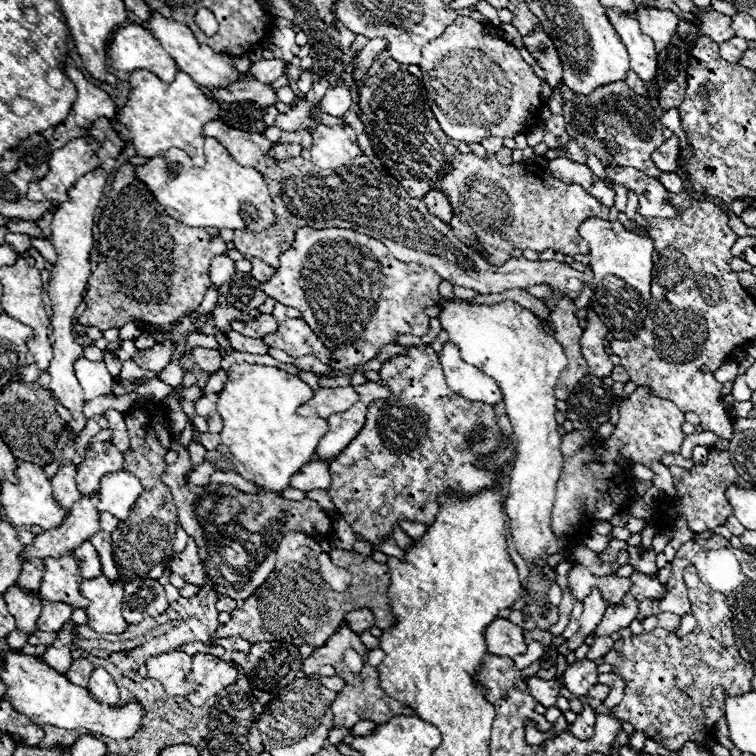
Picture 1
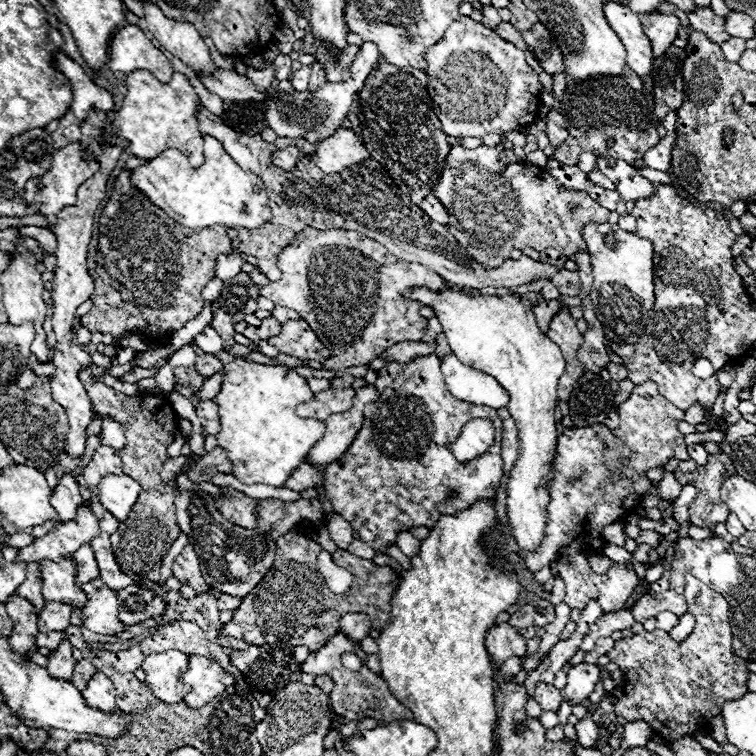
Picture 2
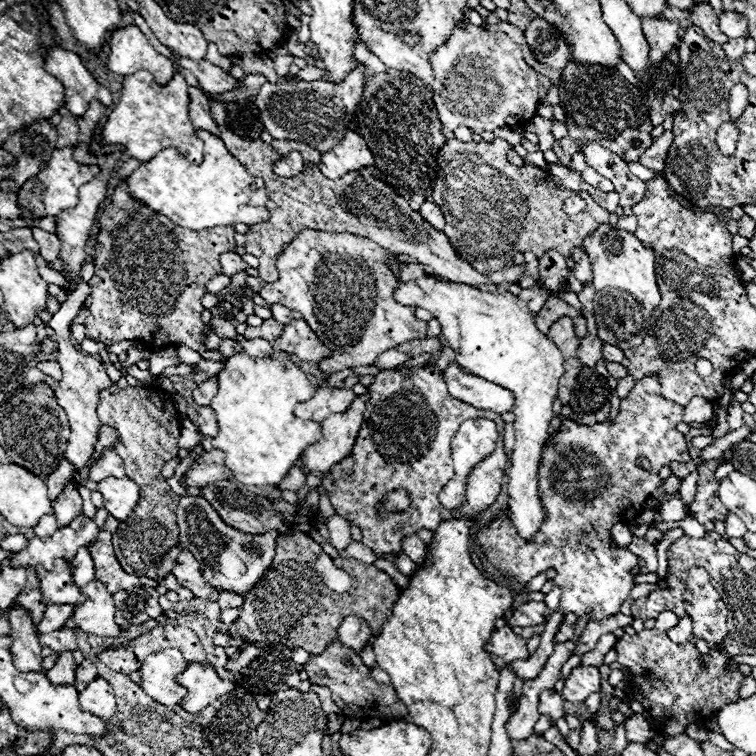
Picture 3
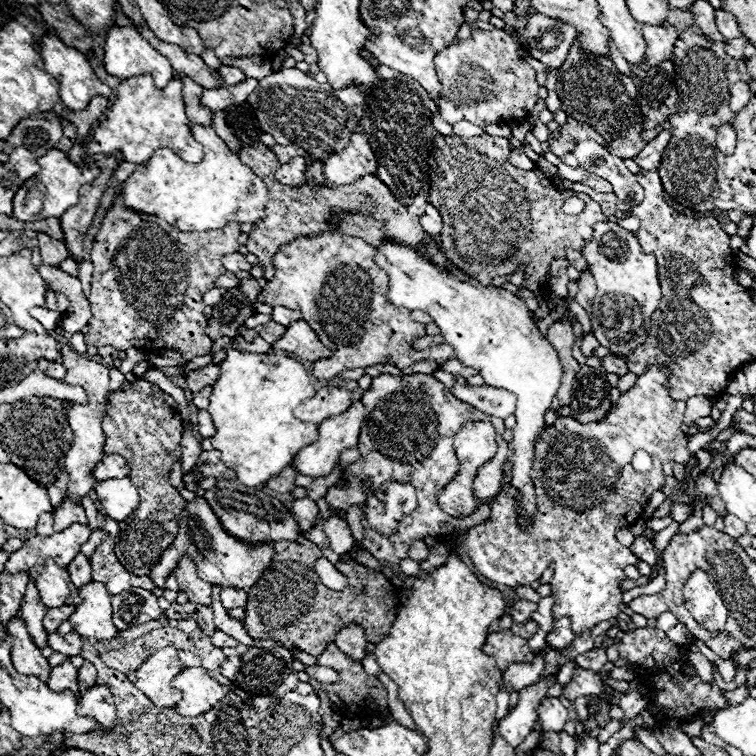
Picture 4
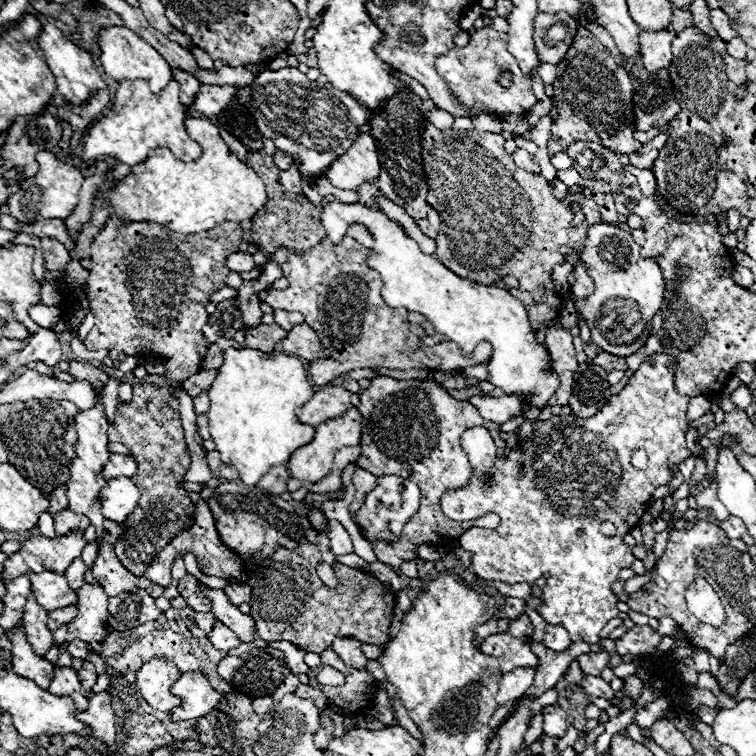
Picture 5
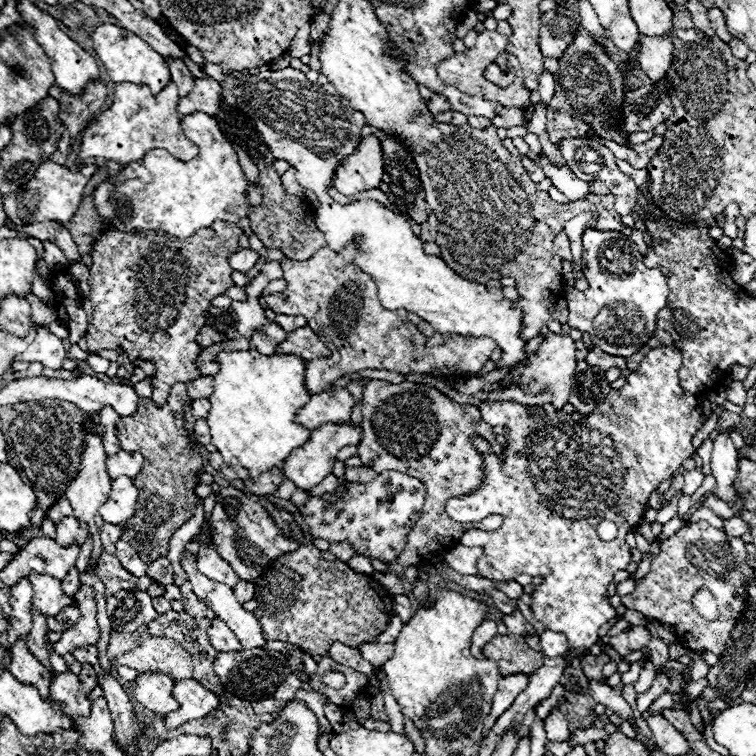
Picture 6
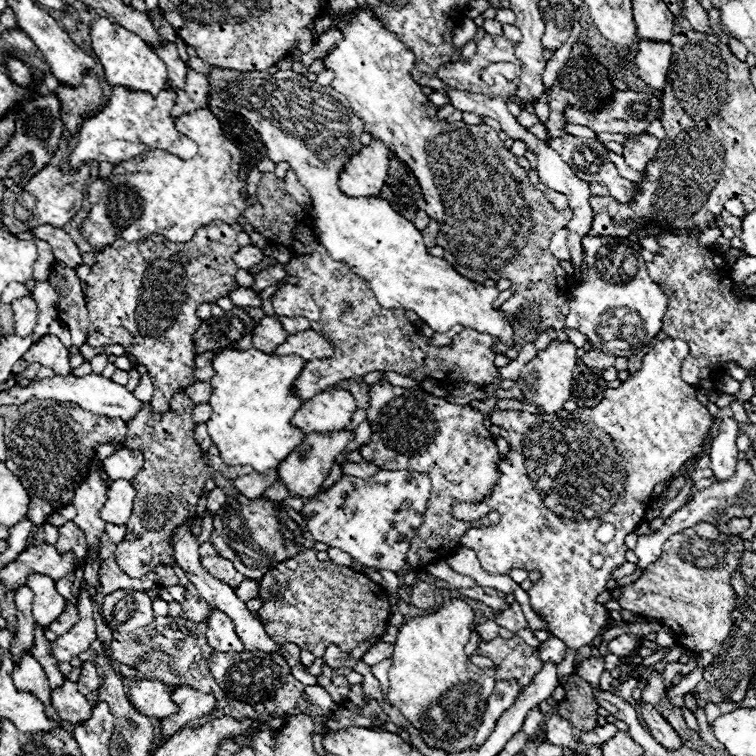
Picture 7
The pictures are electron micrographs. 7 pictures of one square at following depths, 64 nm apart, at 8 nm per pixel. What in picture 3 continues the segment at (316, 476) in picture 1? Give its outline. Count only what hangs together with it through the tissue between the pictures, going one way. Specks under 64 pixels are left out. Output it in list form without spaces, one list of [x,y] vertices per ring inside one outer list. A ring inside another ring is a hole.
[[[296,464],[292,470],[290,470],[290,474],[288,474],[288,478],[284,478],[284,482],[280,482],[280,490],[300,490],[302,486],[306,486],[306,470],[300,466],[300,464]]]

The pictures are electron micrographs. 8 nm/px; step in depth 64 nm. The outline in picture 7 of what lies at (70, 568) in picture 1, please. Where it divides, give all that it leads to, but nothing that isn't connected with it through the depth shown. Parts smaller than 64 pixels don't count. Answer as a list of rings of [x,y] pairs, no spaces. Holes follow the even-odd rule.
[[[30,574],[26,584],[34,592],[34,620],[40,626],[48,626],[64,612],[66,598],[56,592],[56,582],[52,578],[44,578],[44,574]]]

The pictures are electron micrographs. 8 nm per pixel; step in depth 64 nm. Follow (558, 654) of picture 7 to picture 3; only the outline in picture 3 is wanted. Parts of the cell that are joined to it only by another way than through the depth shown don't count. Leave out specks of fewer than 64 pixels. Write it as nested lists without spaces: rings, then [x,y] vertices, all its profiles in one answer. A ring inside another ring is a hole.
[[[572,612],[566,614],[566,618],[564,618],[564,622],[562,622],[562,626],[560,626],[558,634],[556,634],[556,642],[566,642],[568,638],[572,638],[574,624],[576,624],[576,614],[572,614]]]

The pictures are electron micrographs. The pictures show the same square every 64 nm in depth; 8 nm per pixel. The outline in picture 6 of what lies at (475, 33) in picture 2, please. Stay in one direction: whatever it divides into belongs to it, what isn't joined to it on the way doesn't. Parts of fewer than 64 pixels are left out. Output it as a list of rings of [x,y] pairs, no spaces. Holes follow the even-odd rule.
[[[484,30],[482,34],[478,34],[474,48],[468,48],[468,50],[460,52],[460,54],[454,54],[454,56],[446,58],[444,62],[440,62],[440,64],[436,66],[436,70],[438,70],[440,78],[444,78],[444,82],[456,86],[460,92],[464,92],[464,94],[468,94],[468,96],[480,96],[480,98],[484,98],[484,100],[490,100],[490,102],[500,104],[502,108],[520,108],[520,110],[526,110],[526,108],[532,104],[532,102],[530,102],[530,90],[522,86],[522,84],[524,84],[524,80],[522,80],[522,70],[520,70],[520,66],[518,66],[516,56],[512,56],[512,54],[506,52],[506,46],[508,46],[508,36],[498,34],[498,32]],[[500,54],[504,54],[506,60],[508,60],[508,62],[514,66],[514,70],[516,70],[516,80],[514,80],[514,84],[510,86],[510,90],[504,90],[504,88],[500,88],[500,86],[494,86],[492,82],[488,82],[488,80],[484,78],[486,68],[488,68]]]

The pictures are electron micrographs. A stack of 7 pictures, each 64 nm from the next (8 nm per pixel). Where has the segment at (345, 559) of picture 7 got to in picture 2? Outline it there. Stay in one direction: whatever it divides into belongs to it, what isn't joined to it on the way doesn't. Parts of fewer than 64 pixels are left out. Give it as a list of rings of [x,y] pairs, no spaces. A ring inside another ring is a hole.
[[[334,514],[334,516],[330,516],[328,518],[328,532],[330,532],[330,538],[336,542],[336,546],[338,548],[348,548],[350,544],[352,544],[352,540],[354,540],[354,536],[352,536],[352,526],[344,520],[344,518],[340,518],[338,514]]]

